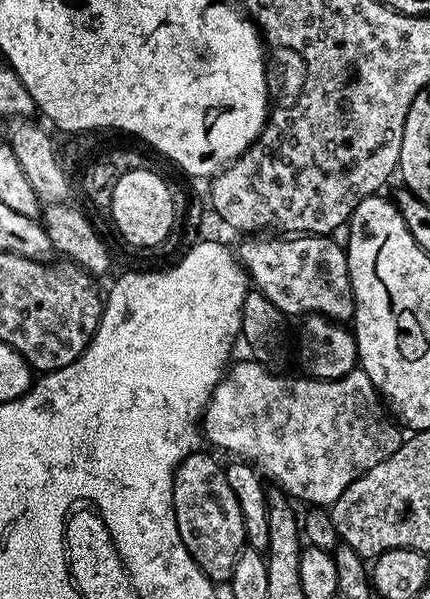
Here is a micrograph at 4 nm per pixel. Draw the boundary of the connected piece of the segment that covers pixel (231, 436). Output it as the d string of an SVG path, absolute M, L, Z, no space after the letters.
M239 360L234 364L235 361L224 371L219 384L209 398L201 421L202 435L205 437L206 443L208 440L212 444L212 446L210 445L212 449L224 448L225 451L232 452L235 455L232 457L242 458L244 461L254 464L268 481L276 480L280 484L276 485L288 497L294 498L296 501L298 501L297 499L308 500L306 503L311 506L330 506L334 504L337 498L341 498L343 491L354 480L361 478L369 470L373 470L373 466L377 466L381 462L388 460L399 448L401 443L401 435L399 436L400 425L393 419L392 413L388 411L379 393L375 391L373 382L363 371L356 370L336 380L312 380L310 378L290 380L287 376L278 376L277 373L270 372L265 365L258 364L255 360Z

